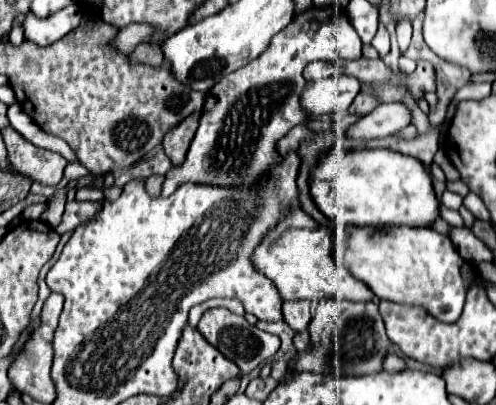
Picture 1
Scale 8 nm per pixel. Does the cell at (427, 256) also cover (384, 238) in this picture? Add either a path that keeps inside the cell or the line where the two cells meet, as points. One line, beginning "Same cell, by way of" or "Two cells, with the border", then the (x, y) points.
Same cell, by way of (406, 248)

